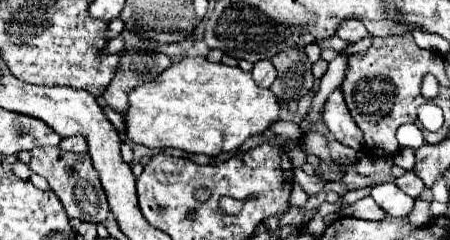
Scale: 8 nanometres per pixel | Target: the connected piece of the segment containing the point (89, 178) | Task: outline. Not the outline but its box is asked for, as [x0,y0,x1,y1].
[29,147,109,223]

